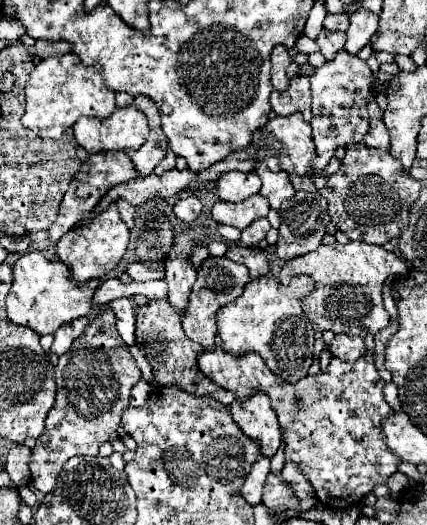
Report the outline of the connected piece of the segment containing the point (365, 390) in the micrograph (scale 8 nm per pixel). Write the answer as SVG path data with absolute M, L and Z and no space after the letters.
M216 347L214 351L202 351L198 355L198 367L208 379L234 391L240 399L256 391L264 391L270 397L272 409L278 413L280 425L286 431L286 459L304 471L316 497L326 507L346 509L360 503L366 493L386 483L386 479L398 471L400 459L392 455L380 433L380 423L392 409L384 399L382 389L386 383L380 379L370 351L352 363L332 359L326 373L302 377L294 385L280 381L268 371L256 353L236 357Z

